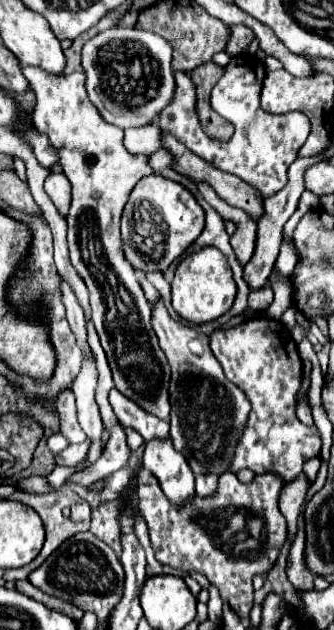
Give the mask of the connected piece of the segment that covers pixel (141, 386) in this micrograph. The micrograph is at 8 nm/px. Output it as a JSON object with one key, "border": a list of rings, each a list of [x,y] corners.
{"border":[[[22,66],[22,74],[32,84],[38,104],[32,122],[48,136],[58,152],[58,164],[72,184],[72,204],[68,220],[70,260],[90,290],[92,322],[100,344],[108,356],[116,388],[134,400],[148,414],[170,418],[168,380],[170,366],[158,346],[150,326],[150,304],[136,280],[136,270],[122,252],[120,216],[138,180],[152,174],[148,156],[134,156],[124,148],[124,130],[108,124],[86,96],[84,72],[52,76],[44,68]]]}

